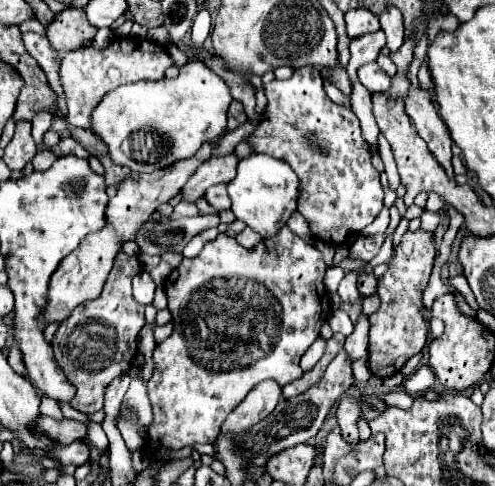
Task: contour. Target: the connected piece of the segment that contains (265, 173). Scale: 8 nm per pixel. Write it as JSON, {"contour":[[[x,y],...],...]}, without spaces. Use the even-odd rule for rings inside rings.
{"contour":[[[255,154],[239,162],[237,176],[227,184],[227,192],[231,196],[231,212],[235,218],[243,220],[263,238],[269,238],[287,224],[287,218],[295,210],[299,198],[299,178],[287,162]]]}

